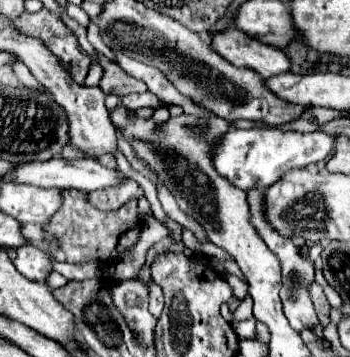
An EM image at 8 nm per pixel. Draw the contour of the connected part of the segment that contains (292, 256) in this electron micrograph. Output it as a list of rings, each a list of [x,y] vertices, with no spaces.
[[[251,189],[247,193],[247,201],[251,205],[251,221],[255,225],[255,229],[259,231],[259,235],[263,237],[263,241],[267,243],[267,247],[279,257],[281,261],[281,269],[283,269],[283,287],[281,287],[281,303],[283,303],[283,311],[285,311],[285,317],[287,321],[291,323],[291,327],[295,331],[301,331],[301,329],[313,329],[313,325],[317,323],[317,313],[313,309],[313,303],[309,299],[309,293],[307,293],[307,285],[313,281],[313,265],[311,261],[303,259],[299,255],[299,249],[291,243],[291,239],[285,239],[281,237],[279,233],[273,233],[273,229],[269,229],[269,223],[265,221],[263,217],[263,189]]]

